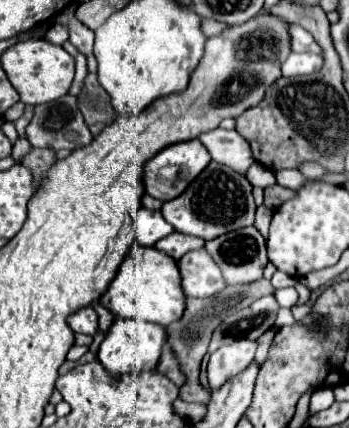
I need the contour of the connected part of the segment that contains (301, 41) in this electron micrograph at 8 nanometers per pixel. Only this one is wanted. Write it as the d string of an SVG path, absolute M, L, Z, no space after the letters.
M289 24L289 34L291 34L291 48L293 52L315 52L315 54L323 54L319 44L315 42L315 38L301 26L297 24Z

